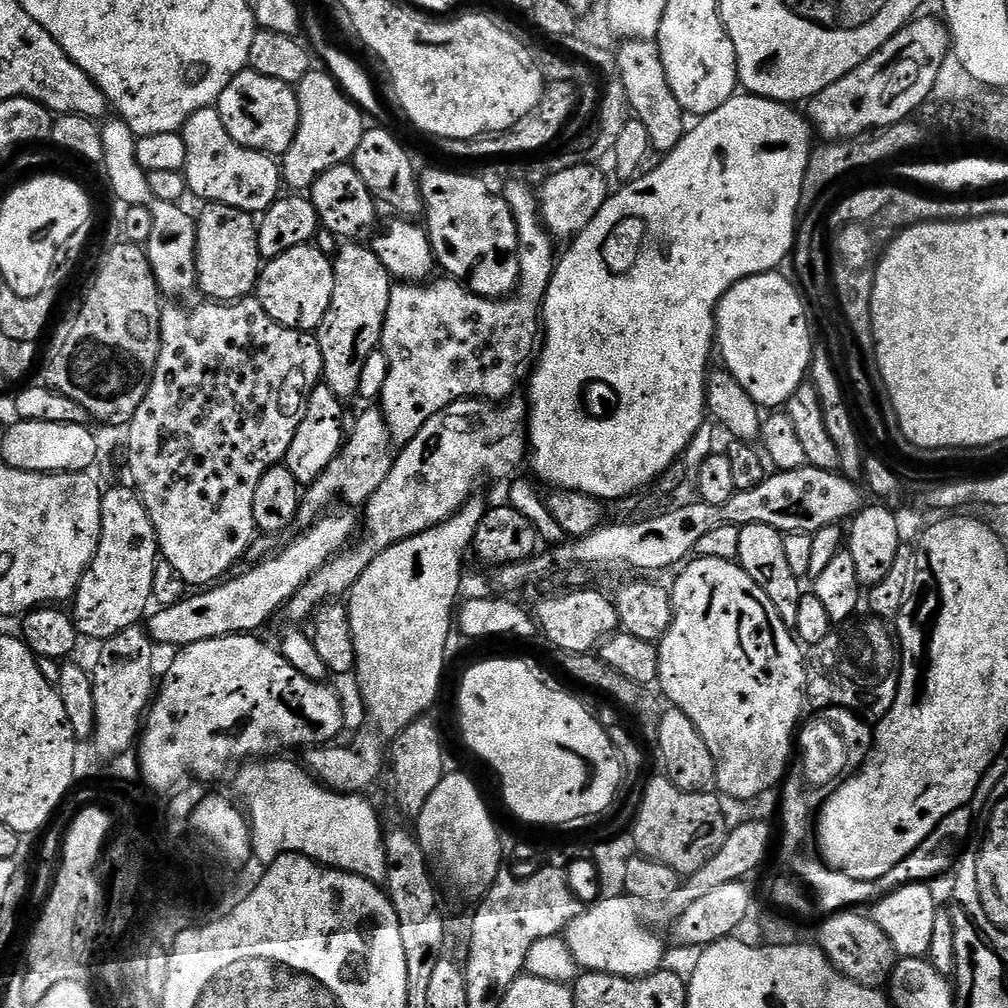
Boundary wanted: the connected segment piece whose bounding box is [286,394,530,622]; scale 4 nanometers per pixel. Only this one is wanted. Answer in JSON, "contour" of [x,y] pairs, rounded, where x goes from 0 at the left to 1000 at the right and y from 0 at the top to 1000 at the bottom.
{"contour":[[[516,391],[497,401],[471,395],[455,397],[431,411],[431,415],[411,431],[409,438],[392,449],[383,478],[379,478],[360,501],[359,531],[351,542],[325,556],[319,565],[313,567],[290,590],[284,600],[284,608],[290,614],[287,616],[305,616],[318,600],[348,587],[349,580],[359,573],[363,562],[367,562],[375,550],[402,534],[411,534],[445,516],[462,497],[469,495],[471,488],[468,487],[479,472],[503,477],[525,451],[523,420],[524,398]]]}

